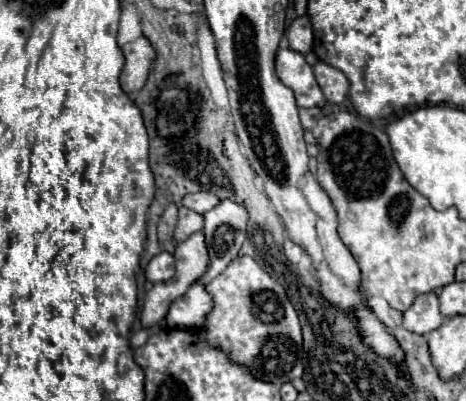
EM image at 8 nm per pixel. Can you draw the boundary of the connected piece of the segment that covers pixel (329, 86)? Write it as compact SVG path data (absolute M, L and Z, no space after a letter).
M317 62L315 64L315 78L327 98L327 102L343 102L349 90L349 82L345 78L345 74L325 62Z

